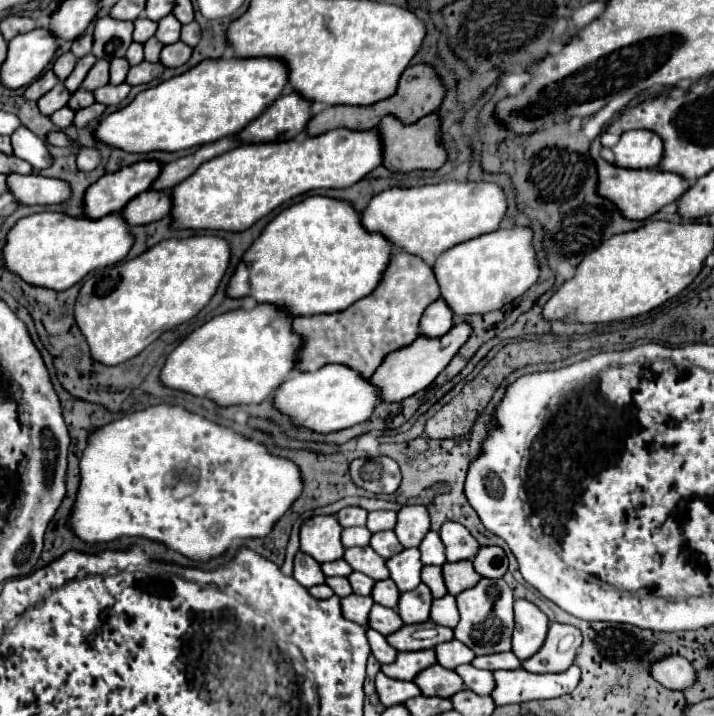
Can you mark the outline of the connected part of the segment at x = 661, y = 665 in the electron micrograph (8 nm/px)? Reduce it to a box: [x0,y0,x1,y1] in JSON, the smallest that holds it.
[649,656,695,690]

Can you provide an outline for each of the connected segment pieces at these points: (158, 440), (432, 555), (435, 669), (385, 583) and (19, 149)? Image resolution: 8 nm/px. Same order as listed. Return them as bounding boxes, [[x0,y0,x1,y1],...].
[[69,404,303,562],[419,530,445,566],[413,664,463,698],[371,578,399,608],[11,128,53,168]]

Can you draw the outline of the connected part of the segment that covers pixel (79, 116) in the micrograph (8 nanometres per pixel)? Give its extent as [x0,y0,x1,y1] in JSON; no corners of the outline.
[73,102,103,128]

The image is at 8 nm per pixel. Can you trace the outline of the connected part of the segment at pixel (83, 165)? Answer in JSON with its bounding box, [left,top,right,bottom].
[77,148,99,172]

